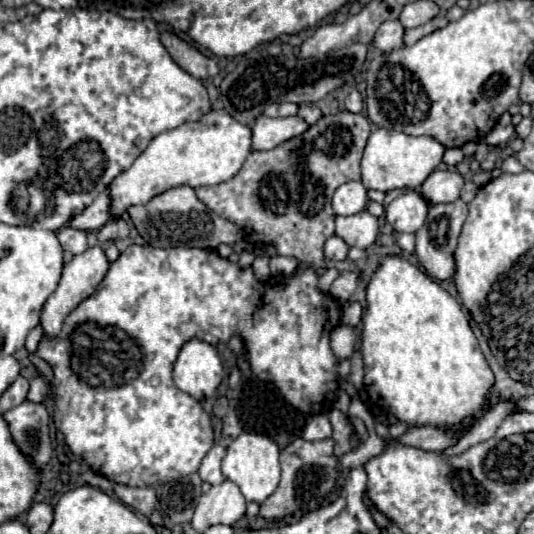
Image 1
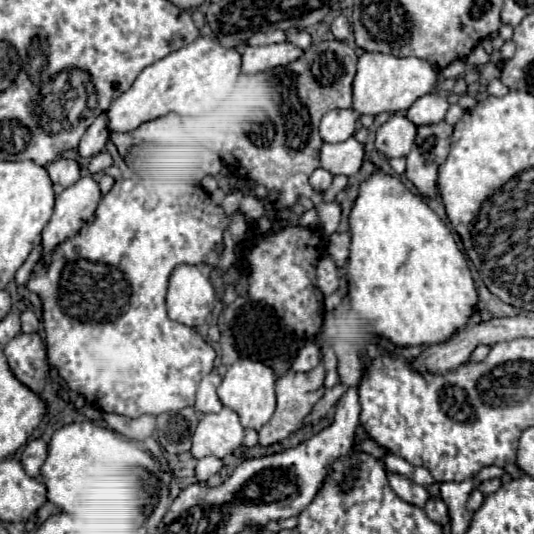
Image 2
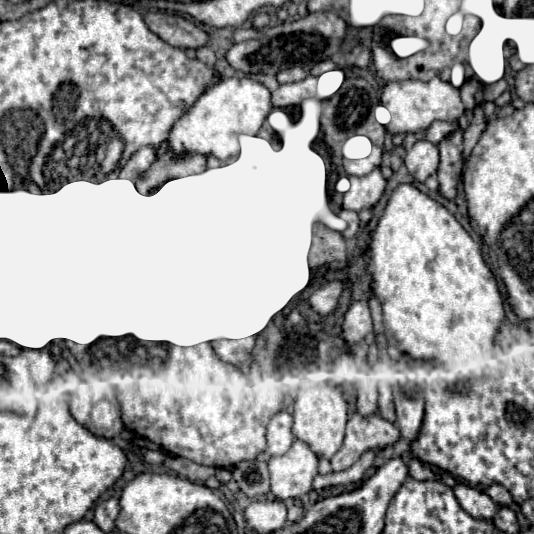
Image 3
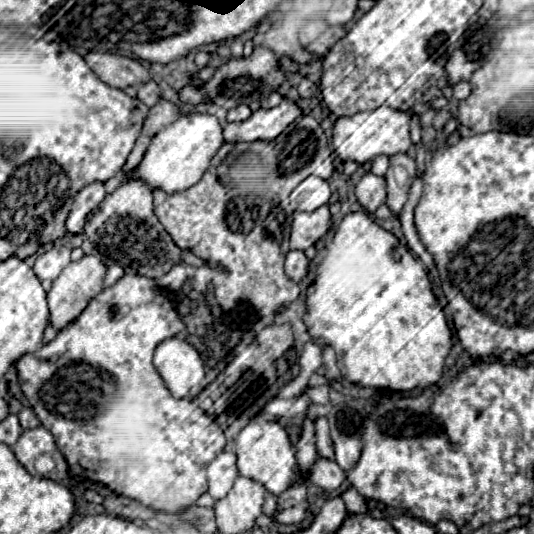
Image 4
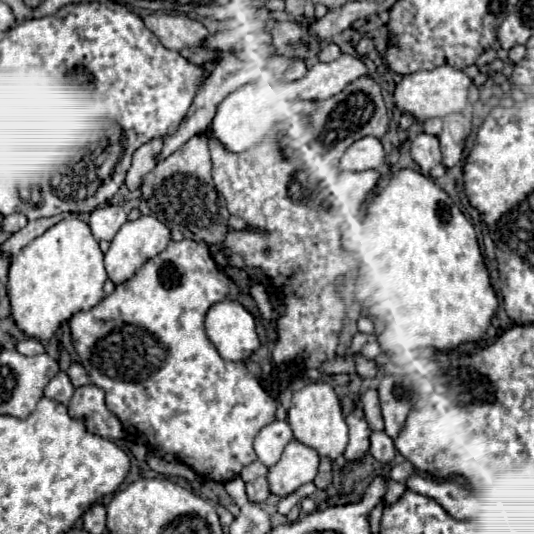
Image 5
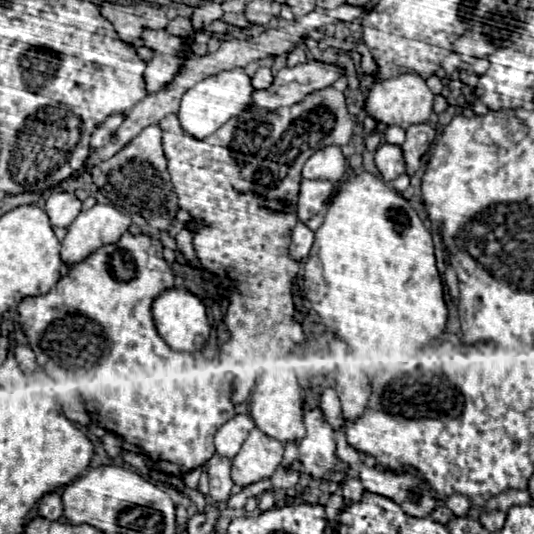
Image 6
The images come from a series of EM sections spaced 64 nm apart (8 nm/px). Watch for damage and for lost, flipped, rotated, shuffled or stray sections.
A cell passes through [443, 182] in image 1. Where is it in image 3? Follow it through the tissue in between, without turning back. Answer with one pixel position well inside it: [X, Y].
[437, 131]

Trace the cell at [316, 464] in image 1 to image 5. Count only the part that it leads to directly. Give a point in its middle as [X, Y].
[382, 448]

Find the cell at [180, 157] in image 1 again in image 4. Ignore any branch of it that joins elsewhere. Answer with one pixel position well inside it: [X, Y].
[178, 158]

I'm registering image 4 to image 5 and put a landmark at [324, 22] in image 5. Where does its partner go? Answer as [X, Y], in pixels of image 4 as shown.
[266, 64]

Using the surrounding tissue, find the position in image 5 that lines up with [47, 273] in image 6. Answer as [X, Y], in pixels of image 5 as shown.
[95, 284]

